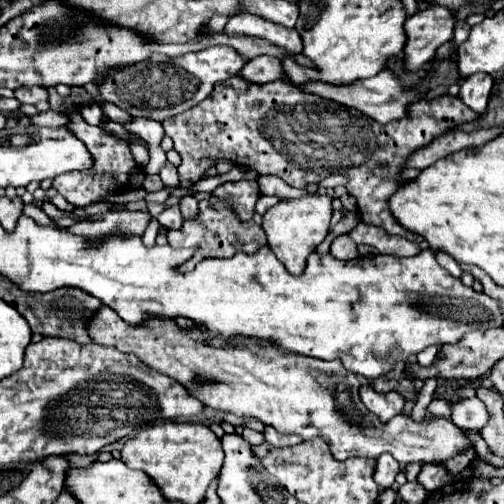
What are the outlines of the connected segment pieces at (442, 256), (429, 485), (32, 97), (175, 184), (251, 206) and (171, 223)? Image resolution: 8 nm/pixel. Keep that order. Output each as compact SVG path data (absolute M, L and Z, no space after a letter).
M444 251L434 252L437 262L445 268L452 276L460 278L462 270L460 265L454 260L452 256Z
M425 464L417 476L417 480L427 488L427 492L435 492L443 486L447 486L449 482L453 482L449 470L445 466L437 468L437 464Z
M19 88L15 90L15 98L21 102L21 104L37 104L41 100L47 100L47 88Z
M167 162L167 164L161 168L159 176L167 188L179 188L179 186L181 186L181 182L177 180L177 168L175 168L171 162Z
M239 180L239 182L225 182L219 188L213 190L213 196L219 196L227 200L237 216L241 220L253 220L255 214L255 204L261 196L257 180Z
M169 206L165 208L159 216L157 216L157 222L165 228L181 228L181 222L183 222L183 214L179 210L179 206Z

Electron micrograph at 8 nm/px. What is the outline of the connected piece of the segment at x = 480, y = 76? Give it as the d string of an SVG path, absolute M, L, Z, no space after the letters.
M477 72L477 76L469 76L469 80L463 80L461 82L459 100L465 106L469 106L473 112L481 114L487 108L491 86L493 86L493 78L489 74Z

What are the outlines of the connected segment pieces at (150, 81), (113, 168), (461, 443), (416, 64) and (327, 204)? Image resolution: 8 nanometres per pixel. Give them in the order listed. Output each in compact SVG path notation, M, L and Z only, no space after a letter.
M213 46L179 58L153 54L153 58L135 66L125 66L113 78L99 84L99 92L105 100L113 102L129 116L163 122L165 118L177 116L179 112L185 112L205 100L213 90L213 84L239 74L243 66L245 60L229 46Z
M71 112L71 122L67 124L67 128L79 136L89 152L93 154L93 160L95 160L95 166L85 170L85 172L67 172L67 174L61 174L55 178L53 186L59 190L59 194L63 194L71 204L75 206L89 206L91 202L99 200L99 198L105 198L105 196L111 196L115 192L117 186L125 186L129 182L129 174L131 170L137 166L131 152L129 152L129 146L127 142L121 142L121 140L115 140L113 136L109 136L101 126L89 126L83 116L79 112Z
M101 306L93 314L87 332L95 344L137 354L139 360L157 372L179 380L205 406L237 416L251 416L281 434L297 434L303 440L321 436L337 460L351 456L377 458L381 452L391 452L399 464L441 462L463 454L471 446L463 430L445 418L413 422L409 416L397 414L383 424L361 404L361 382L339 360L313 358L313 368L309 368L307 356L281 354L267 346L255 348L253 340L241 342L243 338L233 338L229 346L213 346L201 342L195 330L181 330L173 320L149 320L149 324L131 326L109 306Z
M427 8L423 12L417 12L415 16L407 18L405 30L407 30L407 44L405 44L405 66L407 70L419 70L425 62L433 60L437 48L453 38L455 28L455 16L449 12L449 8Z
M307 194L295 200L281 200L277 206L269 208L263 216L263 230L267 234L267 244L275 252L277 260L287 268L289 274L299 276L305 268L305 260L329 234L333 198L327 194Z

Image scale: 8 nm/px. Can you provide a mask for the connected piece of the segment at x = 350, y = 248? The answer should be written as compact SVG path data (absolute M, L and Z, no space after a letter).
M349 236L335 238L333 244L331 244L331 254L339 260L353 260L353 258L359 256L357 244L353 244L353 240L349 240Z

